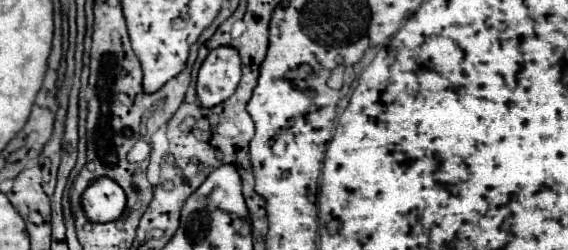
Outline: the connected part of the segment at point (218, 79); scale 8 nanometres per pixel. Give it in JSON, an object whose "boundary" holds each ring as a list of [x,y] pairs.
{"boundary":[[[216,48],[204,60],[196,92],[202,108],[212,108],[228,100],[240,82],[240,56],[234,48]]]}

